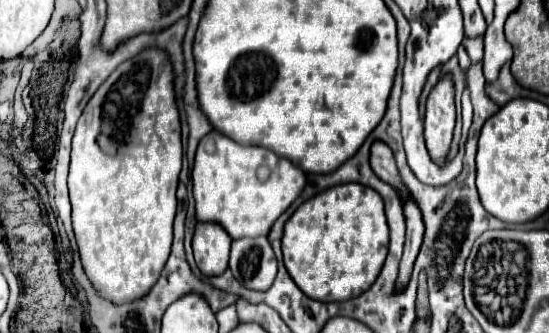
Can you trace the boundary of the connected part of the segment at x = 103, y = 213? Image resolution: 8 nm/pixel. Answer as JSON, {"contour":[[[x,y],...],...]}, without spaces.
{"contour":[[[147,49],[139,57],[119,65],[95,91],[77,123],[71,151],[69,197],[81,265],[99,297],[113,305],[123,305],[147,295],[167,263],[173,241],[175,191],[181,159],[181,125],[175,105],[173,69],[167,61],[167,53]]]}

